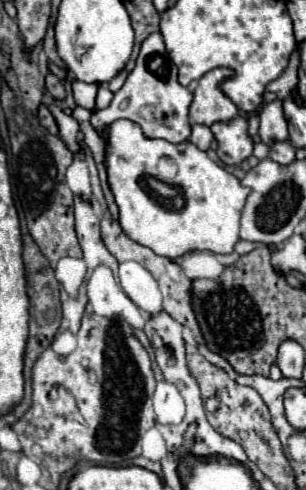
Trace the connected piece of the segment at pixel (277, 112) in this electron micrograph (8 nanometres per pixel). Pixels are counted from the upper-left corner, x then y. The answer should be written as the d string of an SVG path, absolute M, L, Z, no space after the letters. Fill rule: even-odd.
M274 100L274 102L270 102L262 108L258 136L264 144L272 144L276 140L288 138L288 124L286 124L286 118L284 118L280 100Z

